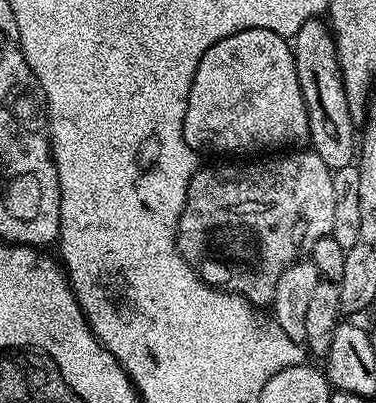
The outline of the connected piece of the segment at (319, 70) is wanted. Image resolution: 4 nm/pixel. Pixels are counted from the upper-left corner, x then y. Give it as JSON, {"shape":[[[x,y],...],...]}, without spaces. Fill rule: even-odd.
{"shape":[[[323,17],[306,20],[306,24],[302,24],[302,28],[298,28],[298,32],[292,35],[290,45],[294,64],[298,68],[298,84],[301,88],[299,101],[308,114],[308,142],[311,149],[322,156],[331,171],[353,165],[358,153],[358,126],[346,100],[332,27]]]}

